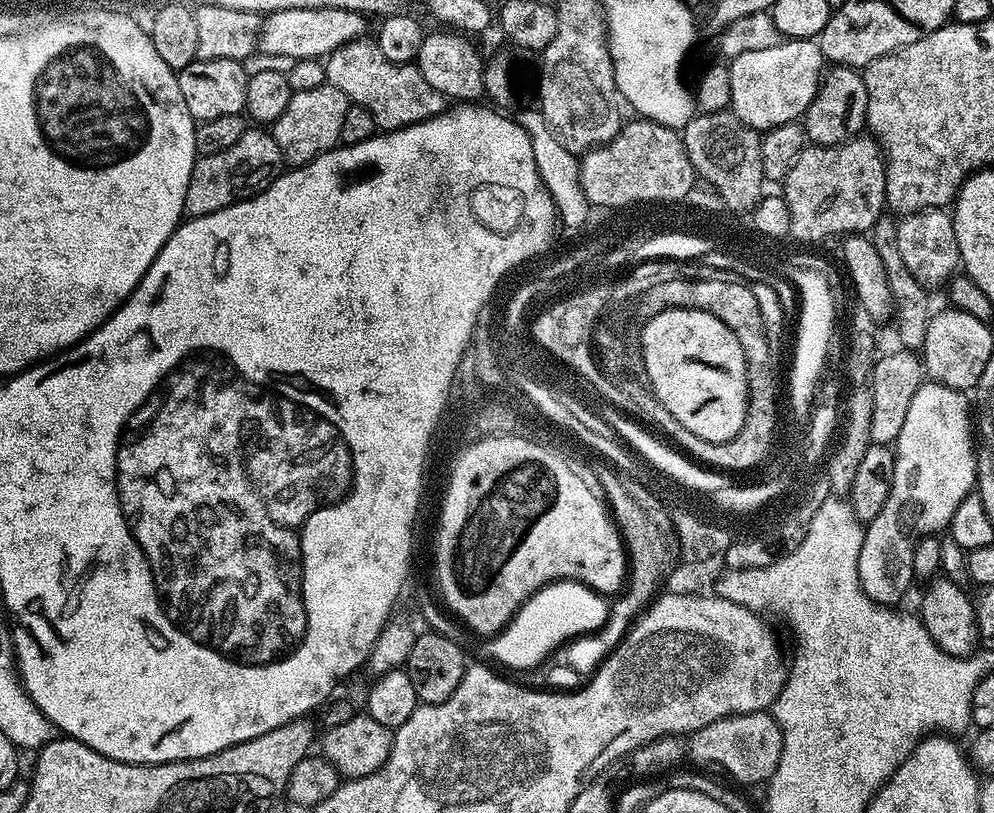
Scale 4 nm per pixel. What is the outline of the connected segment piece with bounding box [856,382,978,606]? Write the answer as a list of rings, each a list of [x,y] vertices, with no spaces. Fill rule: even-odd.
[[[925,382],[918,390],[918,394],[914,394],[914,402],[910,402],[902,434],[898,434],[894,445],[896,454],[894,478],[890,494],[886,498],[886,506],[878,510],[878,518],[867,521],[862,550],[858,554],[856,569],[860,585],[875,604],[899,605],[899,600],[907,594],[908,587],[914,583],[912,563],[918,541],[943,533],[954,518],[954,510],[958,510],[962,498],[973,495],[976,488],[978,448],[974,443],[974,420],[973,417],[972,420],[968,417],[970,400],[964,396],[967,395],[959,388],[947,388],[935,382]]]

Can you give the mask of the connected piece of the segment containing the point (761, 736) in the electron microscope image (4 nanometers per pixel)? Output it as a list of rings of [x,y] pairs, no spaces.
[[[765,710],[715,720],[710,722],[710,726],[702,726],[702,730],[691,733],[687,740],[686,756],[689,761],[692,759],[700,764],[721,764],[737,780],[737,785],[763,785],[771,780],[778,766],[784,745],[784,729],[778,726],[771,711]]]

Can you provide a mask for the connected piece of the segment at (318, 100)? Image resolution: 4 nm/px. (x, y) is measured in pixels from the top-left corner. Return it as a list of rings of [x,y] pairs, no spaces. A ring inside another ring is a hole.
[[[327,82],[314,90],[293,92],[286,110],[270,128],[274,142],[278,142],[281,157],[287,163],[289,160],[289,165],[299,166],[337,147],[342,134],[342,117],[346,115],[349,103],[348,96],[342,94],[342,90]]]

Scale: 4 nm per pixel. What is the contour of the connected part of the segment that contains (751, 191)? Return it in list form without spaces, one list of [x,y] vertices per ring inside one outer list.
[[[727,111],[715,112],[714,114],[706,114],[705,112],[702,112],[693,116],[690,123],[684,129],[682,129],[682,135],[684,138],[684,145],[686,146],[686,154],[692,163],[692,169],[696,171],[697,177],[699,177],[703,183],[709,185],[711,191],[715,193],[716,196],[717,194],[720,195],[720,200],[722,202],[720,204],[723,205],[725,209],[736,211],[738,213],[753,211],[753,209],[755,209],[756,205],[759,203],[761,197],[763,197],[766,192],[766,189],[764,189],[764,187],[766,187],[766,181],[764,178],[764,171],[762,170],[762,150],[760,149],[760,141],[762,139],[761,133],[755,128],[746,126],[731,111]]]

